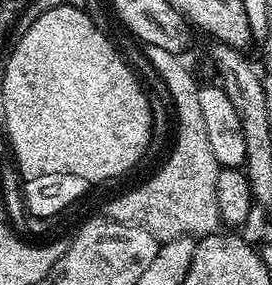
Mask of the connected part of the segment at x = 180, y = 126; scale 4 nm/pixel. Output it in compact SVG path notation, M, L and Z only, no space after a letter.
M150 46L145 52L152 69L167 86L167 95L175 106L175 144L163 168L152 179L108 201L106 218L114 223L144 227L156 241L214 235L221 227L217 209L217 177L221 168L217 157L213 157L213 148L209 146L209 136L201 114L200 84L195 83L194 73L182 63L180 56Z

